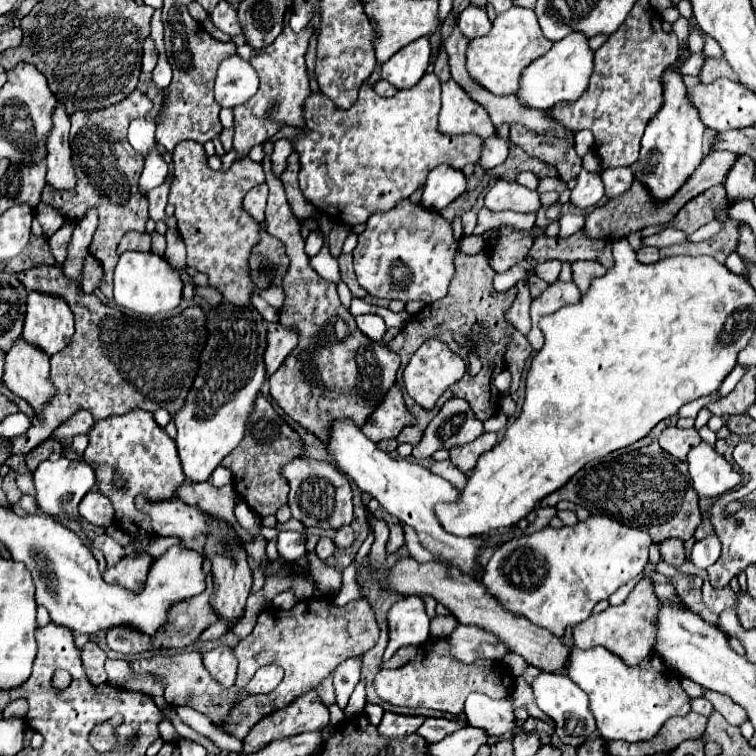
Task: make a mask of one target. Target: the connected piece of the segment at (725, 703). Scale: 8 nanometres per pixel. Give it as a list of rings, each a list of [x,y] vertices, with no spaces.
[[[704,690],[704,698],[712,702],[714,710],[718,710],[730,724],[736,724],[740,726],[748,716],[746,716],[746,710],[742,710],[738,704],[734,704],[728,696],[724,694],[718,694],[718,692],[710,692],[710,690]]]

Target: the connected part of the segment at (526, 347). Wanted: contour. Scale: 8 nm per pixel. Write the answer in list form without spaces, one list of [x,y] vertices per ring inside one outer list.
[[[514,332],[512,344],[506,352],[506,368],[512,372],[512,390],[510,390],[510,394],[518,390],[518,382],[520,382],[522,370],[524,370],[526,360],[528,360],[530,354],[532,354],[532,346],[528,344],[528,340],[520,332]]]

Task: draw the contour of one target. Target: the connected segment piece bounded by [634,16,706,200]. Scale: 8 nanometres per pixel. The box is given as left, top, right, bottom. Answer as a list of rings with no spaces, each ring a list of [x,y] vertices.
[[[680,16],[672,24],[672,30],[678,36],[678,42],[684,48],[684,52],[672,66],[668,66],[664,70],[664,76],[662,76],[664,104],[658,110],[658,116],[654,116],[648,122],[646,132],[642,136],[640,158],[634,164],[634,176],[638,180],[642,180],[642,184],[646,184],[650,188],[650,192],[654,192],[654,196],[658,196],[658,200],[666,200],[666,196],[672,196],[682,186],[682,180],[686,180],[686,176],[690,176],[690,172],[694,172],[694,168],[698,166],[698,160],[702,160],[702,156],[704,156],[702,144],[704,144],[706,126],[702,124],[694,104],[690,102],[690,96],[688,96],[688,90],[684,84],[684,76],[678,72],[680,66],[690,58],[688,20]]]

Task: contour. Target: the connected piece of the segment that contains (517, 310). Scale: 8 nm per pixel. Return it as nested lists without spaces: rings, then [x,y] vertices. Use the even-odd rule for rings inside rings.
[[[520,280],[518,282],[518,296],[512,304],[512,310],[508,312],[508,320],[510,324],[514,324],[524,336],[528,334],[528,330],[532,328],[532,320],[530,320],[530,304],[532,304],[532,298],[530,298],[530,292],[528,292],[528,284],[526,280]]]

